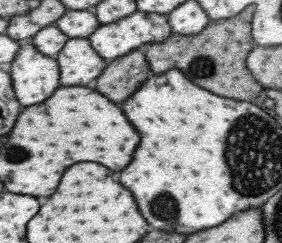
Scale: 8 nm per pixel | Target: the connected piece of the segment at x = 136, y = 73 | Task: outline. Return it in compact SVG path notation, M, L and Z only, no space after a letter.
M141 49L133 50L108 62L93 88L111 102L123 102L149 78L149 72L151 70L144 53Z

